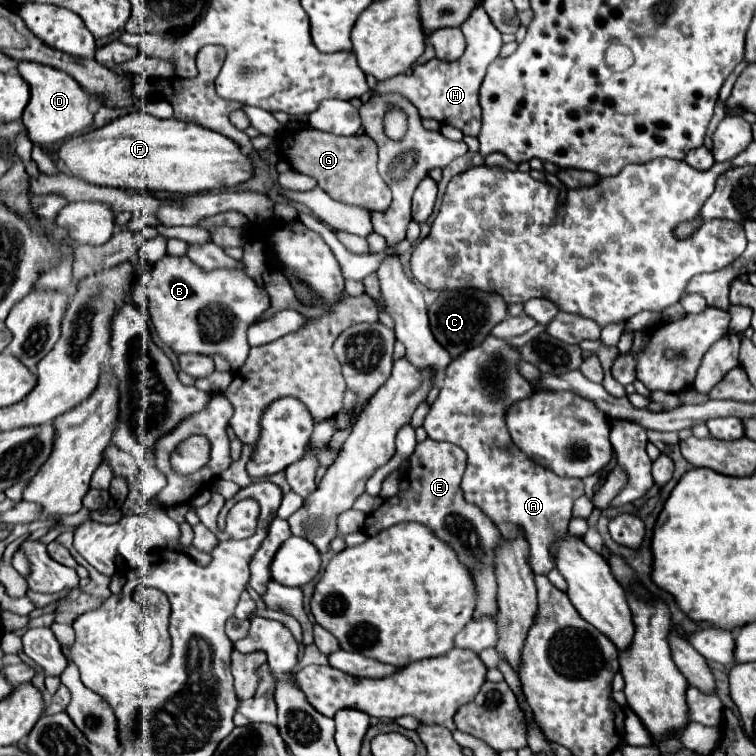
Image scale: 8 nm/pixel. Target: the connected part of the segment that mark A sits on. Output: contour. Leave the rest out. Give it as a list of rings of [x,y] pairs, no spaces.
[[[488,336],[480,346],[462,352],[462,356],[454,358],[448,364],[444,384],[424,420],[424,428],[432,440],[452,442],[468,454],[468,468],[462,478],[464,498],[476,504],[498,526],[498,530],[506,538],[516,536],[516,528],[522,526],[526,540],[530,542],[530,566],[536,574],[546,576],[550,570],[554,570],[554,560],[548,552],[548,546],[556,540],[556,536],[562,536],[568,530],[568,524],[572,520],[574,500],[584,494],[584,486],[582,486],[582,480],[578,478],[560,478],[548,468],[534,464],[510,440],[510,432],[506,428],[508,408],[514,406],[518,400],[530,398],[534,394],[534,388],[530,388],[530,382],[518,372],[520,362],[522,362],[520,350],[506,340],[498,340],[496,336]]]

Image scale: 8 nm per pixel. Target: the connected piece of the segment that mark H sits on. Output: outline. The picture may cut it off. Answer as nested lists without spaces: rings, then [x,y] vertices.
[[[478,4],[468,20],[460,26],[466,38],[466,50],[464,54],[454,62],[444,62],[438,58],[432,58],[412,70],[412,74],[400,74],[394,78],[388,78],[384,82],[378,82],[376,92],[398,92],[406,96],[420,112],[422,118],[438,120],[440,124],[450,124],[458,130],[462,130],[464,136],[478,136],[480,130],[480,104],[478,104],[478,90],[484,80],[488,64],[498,58],[502,48],[502,34],[494,30],[494,24],[490,24],[490,18],[486,16],[486,10],[482,4]]]

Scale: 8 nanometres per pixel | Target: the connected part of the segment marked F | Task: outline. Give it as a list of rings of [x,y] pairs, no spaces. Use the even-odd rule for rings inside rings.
[[[144,110],[120,116],[104,128],[66,140],[58,156],[70,174],[90,184],[126,188],[142,194],[200,194],[238,186],[252,176],[252,160],[240,152],[234,140],[176,118],[160,120]]]

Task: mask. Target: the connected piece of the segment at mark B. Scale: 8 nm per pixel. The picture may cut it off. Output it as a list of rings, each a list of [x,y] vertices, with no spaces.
[[[164,256],[154,264],[152,278],[146,286],[149,311],[142,312],[152,320],[160,340],[176,354],[194,352],[204,356],[220,354],[238,370],[248,357],[248,328],[270,308],[270,296],[250,276],[240,270],[202,270],[188,256]]]

